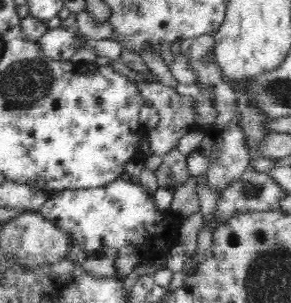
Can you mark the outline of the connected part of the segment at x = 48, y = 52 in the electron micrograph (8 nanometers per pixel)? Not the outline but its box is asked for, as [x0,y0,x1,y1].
[37,27,77,61]

